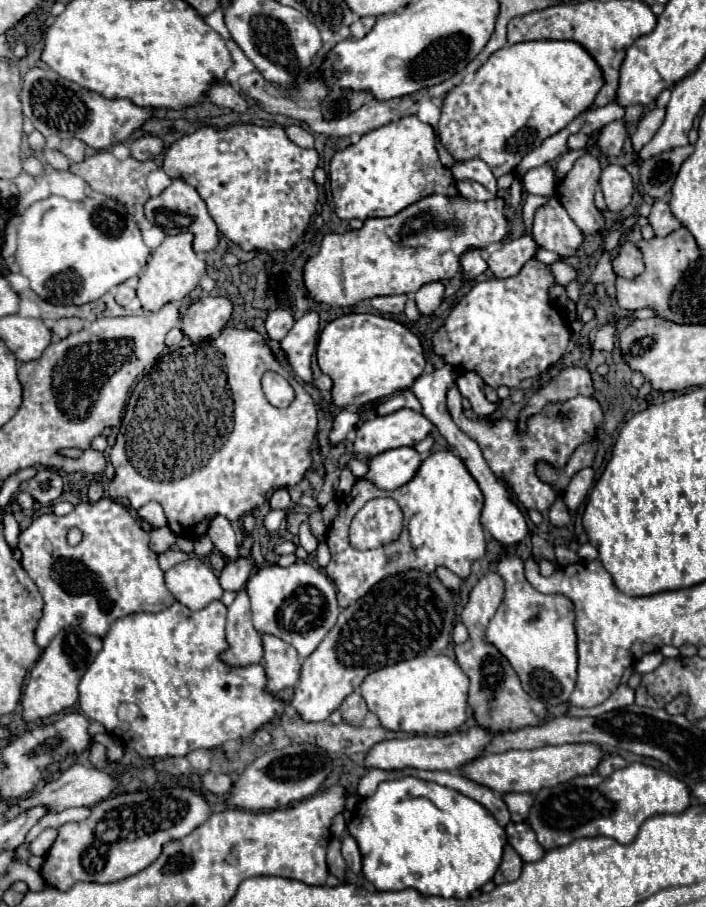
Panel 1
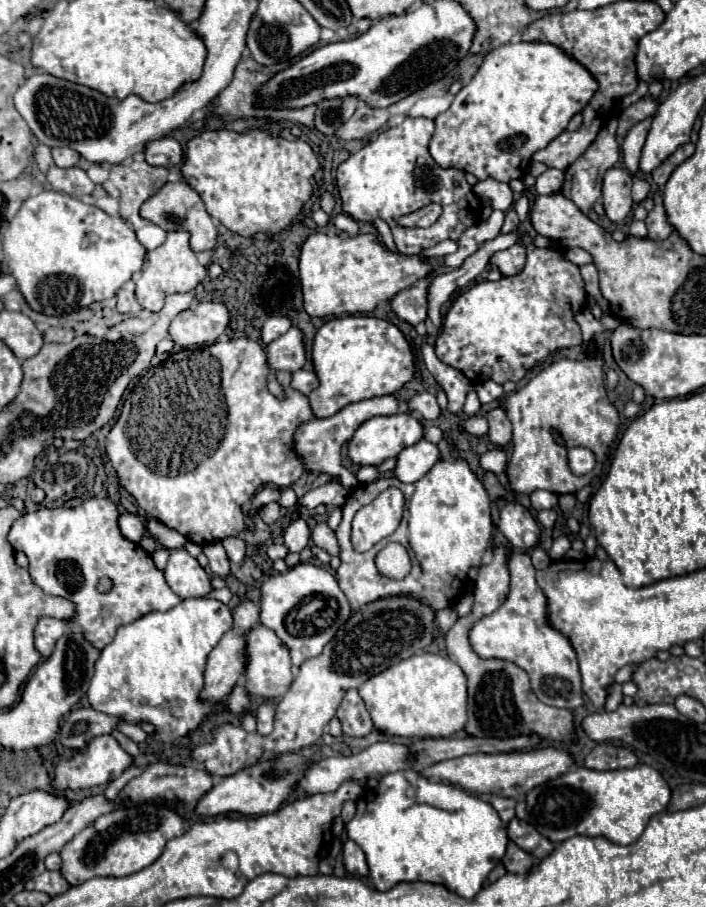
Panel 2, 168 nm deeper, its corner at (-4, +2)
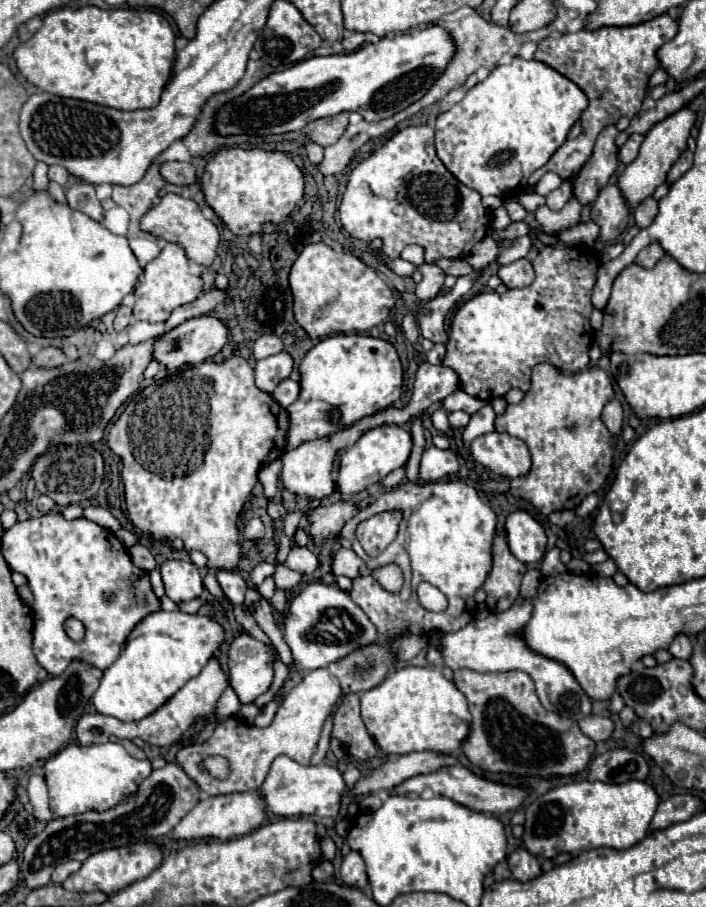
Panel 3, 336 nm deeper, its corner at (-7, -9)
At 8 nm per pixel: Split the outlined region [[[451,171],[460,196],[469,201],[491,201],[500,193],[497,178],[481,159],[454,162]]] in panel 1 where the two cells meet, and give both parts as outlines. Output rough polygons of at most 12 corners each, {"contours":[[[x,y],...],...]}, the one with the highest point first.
{"contours":[[[481,159],[454,162],[455,182],[475,181],[494,196],[497,178]],[[475,181],[456,182],[460,196],[469,201],[495,198]]]}

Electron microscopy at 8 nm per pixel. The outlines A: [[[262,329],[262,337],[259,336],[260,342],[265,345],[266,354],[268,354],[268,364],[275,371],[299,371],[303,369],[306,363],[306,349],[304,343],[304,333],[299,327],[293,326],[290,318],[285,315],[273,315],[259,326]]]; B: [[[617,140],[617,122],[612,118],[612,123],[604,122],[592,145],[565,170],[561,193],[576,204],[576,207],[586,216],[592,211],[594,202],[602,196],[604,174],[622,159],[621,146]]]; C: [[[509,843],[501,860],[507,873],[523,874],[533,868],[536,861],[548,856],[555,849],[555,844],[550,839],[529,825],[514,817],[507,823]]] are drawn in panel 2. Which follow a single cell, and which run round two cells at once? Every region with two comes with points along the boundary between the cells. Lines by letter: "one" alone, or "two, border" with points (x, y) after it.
A: two, border (292, 326), (278, 336), (265, 346)
B: one
C: two, border (509, 840), (515, 842), (536, 860)

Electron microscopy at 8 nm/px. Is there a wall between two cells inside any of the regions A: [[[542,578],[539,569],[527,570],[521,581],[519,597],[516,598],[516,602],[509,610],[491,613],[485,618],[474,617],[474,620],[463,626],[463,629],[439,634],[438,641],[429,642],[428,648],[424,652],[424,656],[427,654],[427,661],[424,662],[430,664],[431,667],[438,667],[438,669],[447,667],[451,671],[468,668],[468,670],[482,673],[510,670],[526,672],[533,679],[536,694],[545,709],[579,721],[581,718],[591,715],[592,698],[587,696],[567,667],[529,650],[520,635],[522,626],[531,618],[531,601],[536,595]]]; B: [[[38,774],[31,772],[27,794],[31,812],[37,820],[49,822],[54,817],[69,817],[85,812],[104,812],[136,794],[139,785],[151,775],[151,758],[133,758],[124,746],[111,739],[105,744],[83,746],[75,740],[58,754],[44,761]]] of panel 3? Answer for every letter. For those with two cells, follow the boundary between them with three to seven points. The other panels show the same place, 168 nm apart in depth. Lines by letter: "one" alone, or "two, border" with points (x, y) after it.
A: one
B: two, border (40, 771), (47, 788), (48, 806), (54, 816)

